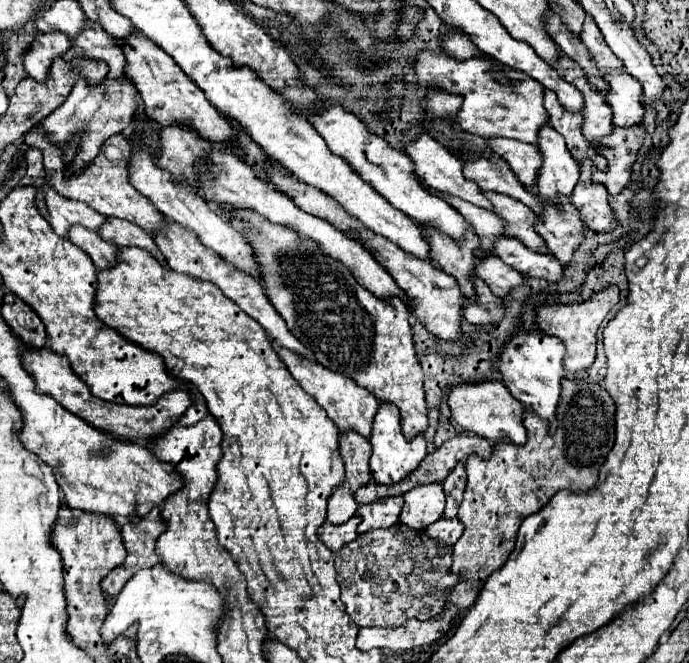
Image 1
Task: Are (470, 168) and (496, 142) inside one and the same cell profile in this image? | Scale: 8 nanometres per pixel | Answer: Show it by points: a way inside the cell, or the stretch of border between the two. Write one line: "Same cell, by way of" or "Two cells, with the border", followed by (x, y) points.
Two cells, with the border (494, 152), (498, 153), (509, 164), (511, 171), (514, 173), (514, 176), (517, 179), (519, 179), (519, 181), (526, 188), (528, 188)

